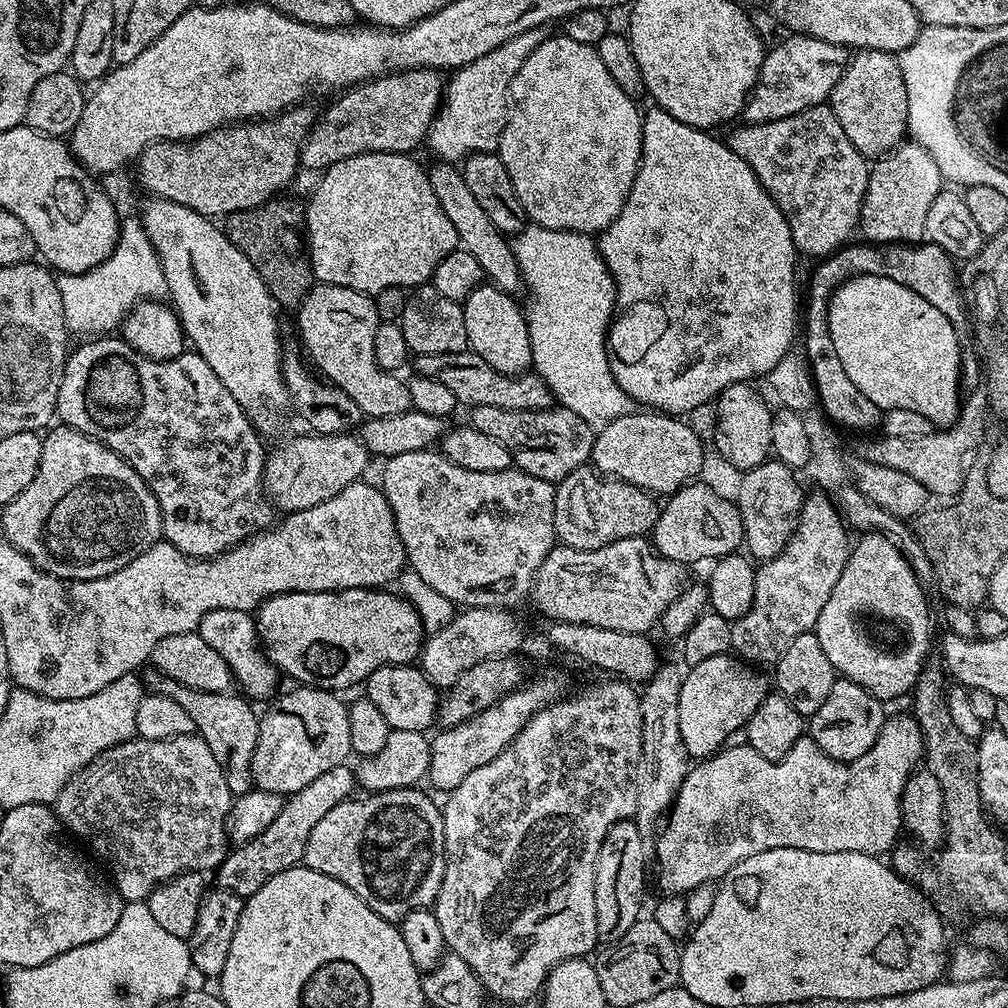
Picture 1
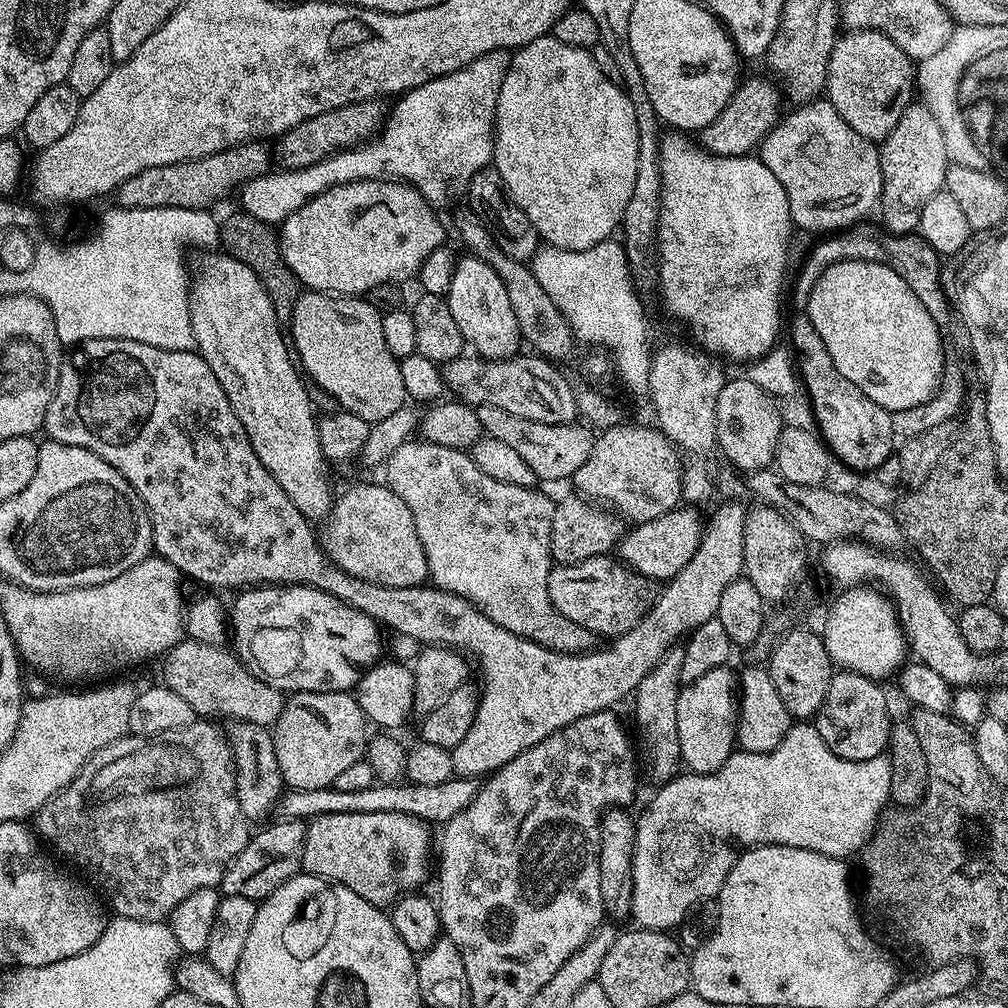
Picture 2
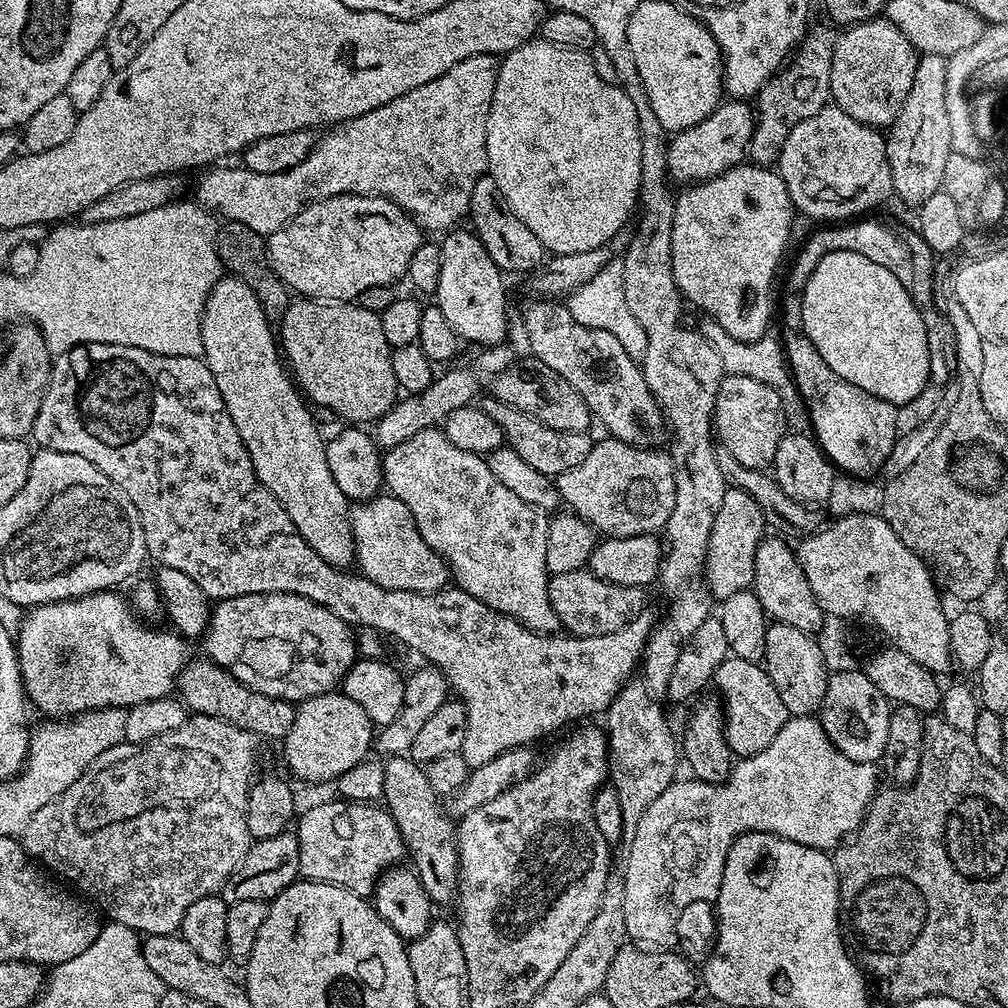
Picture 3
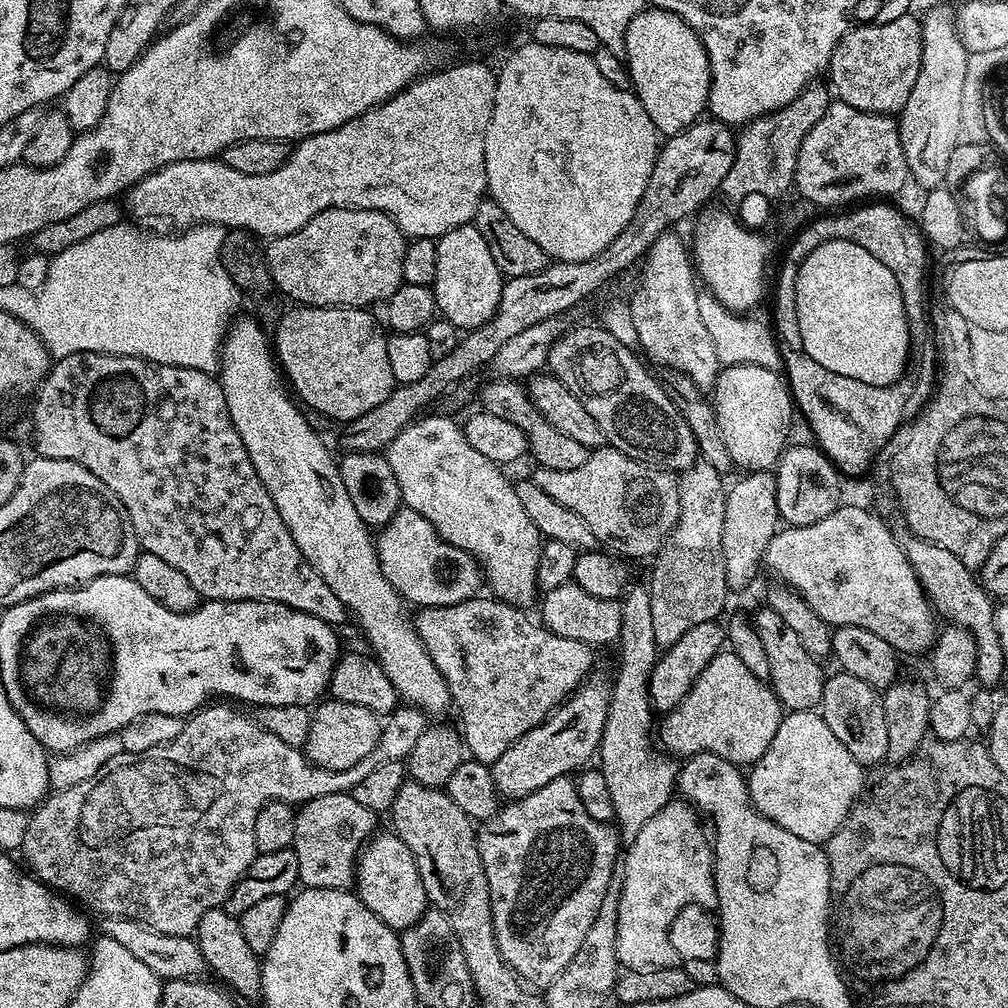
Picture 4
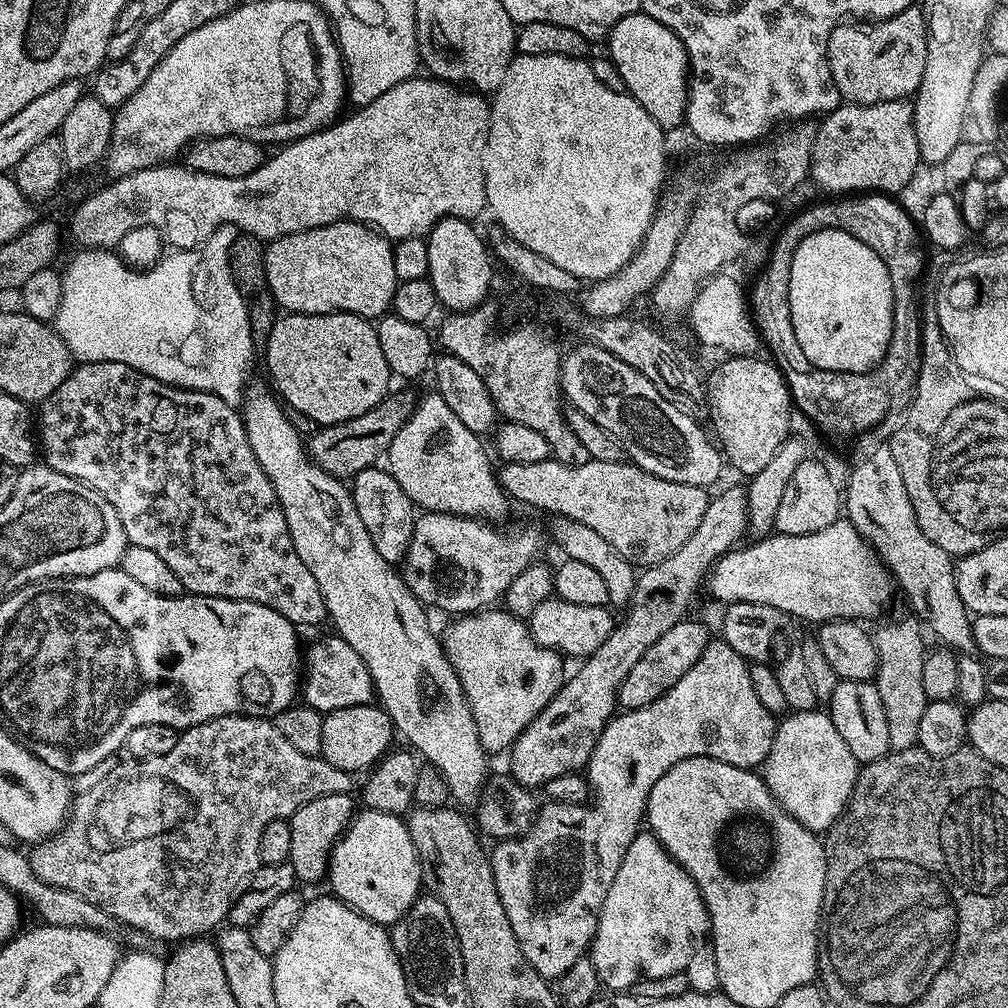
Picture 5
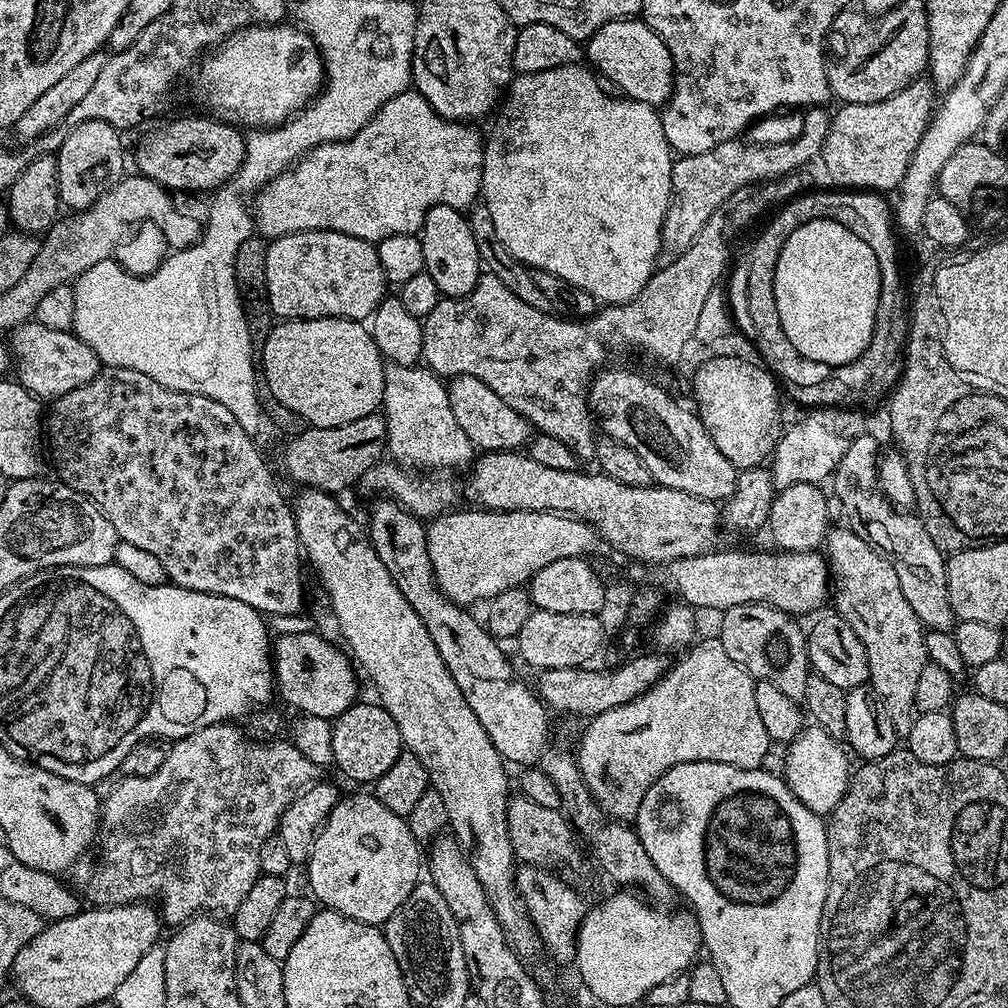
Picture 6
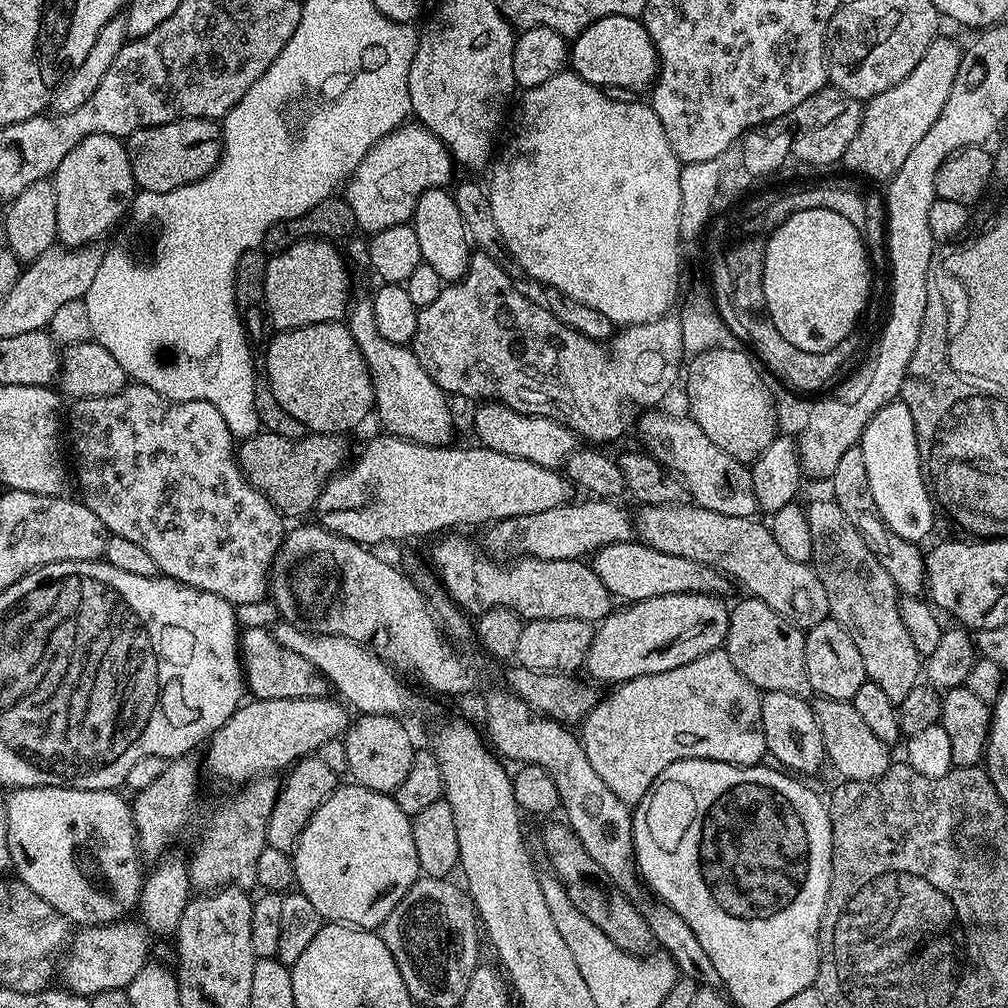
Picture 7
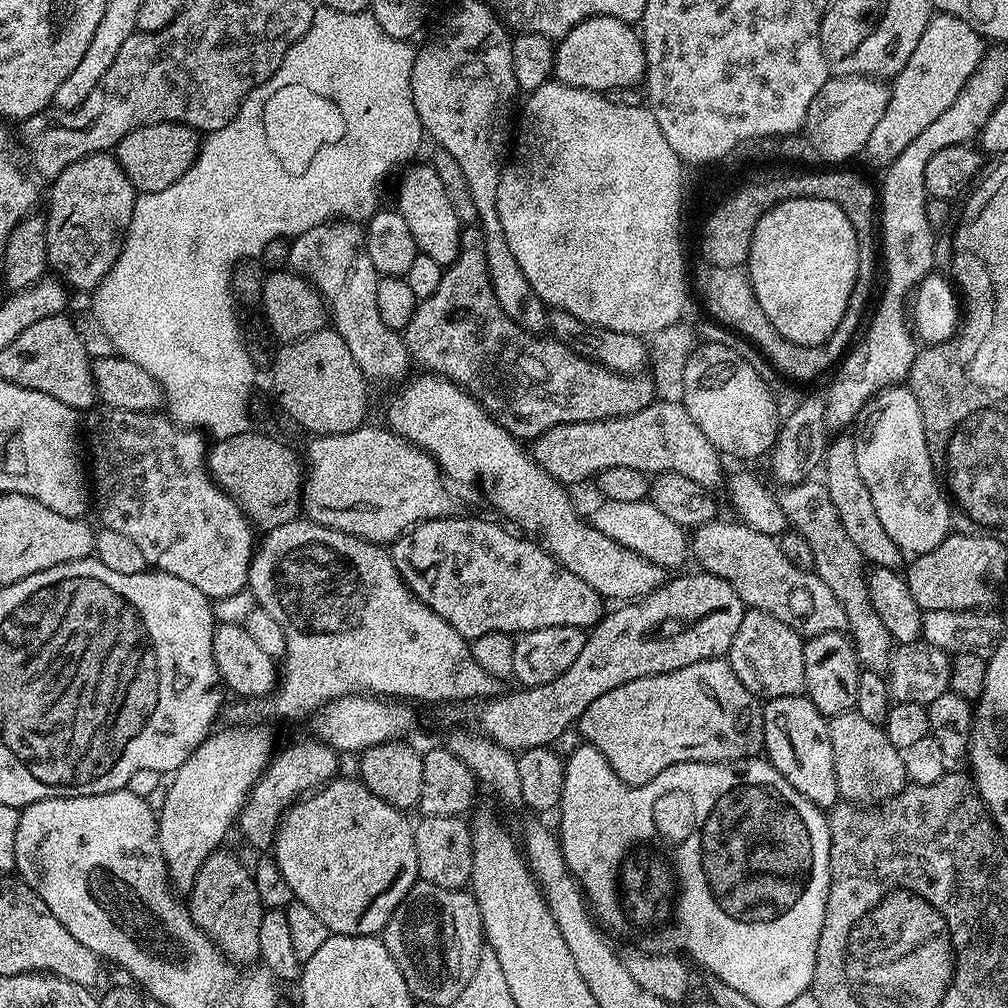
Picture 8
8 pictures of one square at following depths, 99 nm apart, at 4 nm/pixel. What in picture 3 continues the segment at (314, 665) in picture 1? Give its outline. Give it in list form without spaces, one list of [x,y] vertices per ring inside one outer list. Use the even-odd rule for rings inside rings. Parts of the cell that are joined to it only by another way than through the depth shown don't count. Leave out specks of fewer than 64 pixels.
[[[271,592],[268,596],[246,594],[219,601],[211,609],[208,631],[202,643],[208,651],[205,652],[207,659],[227,668],[238,682],[274,699],[299,702],[331,692],[343,681],[348,669],[358,659],[356,640],[352,637],[352,632],[353,629],[342,618],[330,614],[330,610],[306,598]]]

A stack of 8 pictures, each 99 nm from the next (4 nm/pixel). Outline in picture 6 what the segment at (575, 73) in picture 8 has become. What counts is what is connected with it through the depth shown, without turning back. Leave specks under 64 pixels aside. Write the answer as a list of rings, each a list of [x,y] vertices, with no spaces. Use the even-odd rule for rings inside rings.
[[[629,18],[606,22],[606,26],[588,37],[586,60],[599,75],[610,78],[610,82],[618,82],[621,93],[627,99],[663,106],[672,96],[672,55],[666,42],[662,42],[662,38],[658,38],[658,34],[654,34],[654,30],[650,30],[650,26],[644,23],[643,19]]]

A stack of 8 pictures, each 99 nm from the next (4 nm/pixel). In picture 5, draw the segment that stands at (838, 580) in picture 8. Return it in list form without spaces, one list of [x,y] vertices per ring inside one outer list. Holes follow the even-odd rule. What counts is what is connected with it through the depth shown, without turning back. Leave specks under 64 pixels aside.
[[[907,615],[901,620],[886,621],[874,632],[878,650],[878,670],[874,683],[886,710],[886,722],[890,730],[888,747],[893,752],[917,747],[918,722],[922,722],[922,714],[926,714],[929,702],[926,690],[922,690],[922,662],[926,655],[924,636],[920,633],[922,624],[915,615]]]

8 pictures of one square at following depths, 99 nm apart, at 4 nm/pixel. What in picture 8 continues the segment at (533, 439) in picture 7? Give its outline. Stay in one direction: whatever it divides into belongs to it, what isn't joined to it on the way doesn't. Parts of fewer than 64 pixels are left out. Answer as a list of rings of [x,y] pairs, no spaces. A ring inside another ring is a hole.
[[[659,399],[629,416],[554,426],[531,441],[530,455],[546,474],[565,486],[580,484],[587,476],[595,477],[614,466],[630,466],[630,470],[645,474],[682,474],[682,478],[694,478],[694,482],[709,490],[716,490],[726,480],[726,471],[720,465],[721,453],[698,430],[683,403]]]

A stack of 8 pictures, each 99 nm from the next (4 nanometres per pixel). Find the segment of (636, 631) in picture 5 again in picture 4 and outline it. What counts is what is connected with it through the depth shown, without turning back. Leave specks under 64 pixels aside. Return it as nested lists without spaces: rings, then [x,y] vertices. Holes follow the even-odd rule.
[[[589,678],[541,724],[534,726],[534,730],[522,734],[522,738],[518,738],[518,742],[514,742],[510,750],[490,766],[497,793],[506,800],[520,799],[554,778],[583,769],[587,760],[597,755],[611,693],[607,679]]]

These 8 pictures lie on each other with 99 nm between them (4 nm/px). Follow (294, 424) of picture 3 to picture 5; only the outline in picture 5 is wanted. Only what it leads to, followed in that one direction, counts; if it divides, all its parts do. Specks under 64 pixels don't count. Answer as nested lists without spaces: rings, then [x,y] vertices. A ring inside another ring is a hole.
[[[265,388],[247,393],[242,405],[244,429],[248,435],[250,450],[254,450],[254,458],[258,458],[266,478],[270,478],[274,486],[274,494],[280,499],[280,508],[292,535],[294,550],[298,550],[298,558],[306,562],[306,570],[314,574],[314,582],[318,582],[318,590],[322,590],[322,598],[328,611],[327,619],[330,624],[332,620],[336,627],[333,628],[335,635],[350,642],[350,646],[354,646],[358,653],[358,658],[366,662],[366,670],[370,670],[370,678],[376,687],[375,699],[392,719],[395,731],[399,735],[401,732],[413,744],[411,747],[442,774],[451,799],[457,800],[457,805],[475,805],[480,799],[480,789],[490,775],[490,756],[484,751],[478,738],[474,718],[468,709],[468,700],[464,696],[458,674],[444,652],[441,637],[432,633],[425,605],[410,591],[403,575],[388,564],[382,554],[378,554],[370,534],[366,534],[366,526],[362,526],[362,518],[358,518],[358,510],[345,481],[326,474],[312,463],[305,441],[300,441],[300,432],[292,425],[293,417],[284,416],[285,409],[281,401]]]

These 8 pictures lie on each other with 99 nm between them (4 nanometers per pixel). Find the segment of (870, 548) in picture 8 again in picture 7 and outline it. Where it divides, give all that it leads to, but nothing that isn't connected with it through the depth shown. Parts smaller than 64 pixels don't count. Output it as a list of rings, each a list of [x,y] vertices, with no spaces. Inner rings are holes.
[[[859,446],[842,454],[838,466],[834,466],[834,474],[830,477],[831,484],[831,499],[836,500],[838,506],[842,506],[842,510],[846,510],[846,518],[850,518],[850,522],[854,522],[856,529],[868,539],[868,545],[874,550],[878,562],[886,566],[886,574],[890,574],[896,591],[904,596],[920,596],[926,588],[925,553],[919,543],[912,543],[899,537],[884,524],[875,511],[872,511],[875,502],[871,497],[870,482],[867,481],[866,466],[863,464],[862,450]],[[860,508],[867,508],[868,512],[860,512]]]

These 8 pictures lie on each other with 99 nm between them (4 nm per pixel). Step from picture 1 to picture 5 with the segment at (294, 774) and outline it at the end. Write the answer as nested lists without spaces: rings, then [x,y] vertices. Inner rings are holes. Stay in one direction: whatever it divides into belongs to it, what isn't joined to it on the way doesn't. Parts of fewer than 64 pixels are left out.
[[[375,703],[346,706],[342,710],[334,710],[323,717],[321,724],[322,738],[319,755],[326,762],[330,762],[330,766],[338,766],[338,770],[358,774],[362,768],[371,769],[393,747],[392,719]]]

